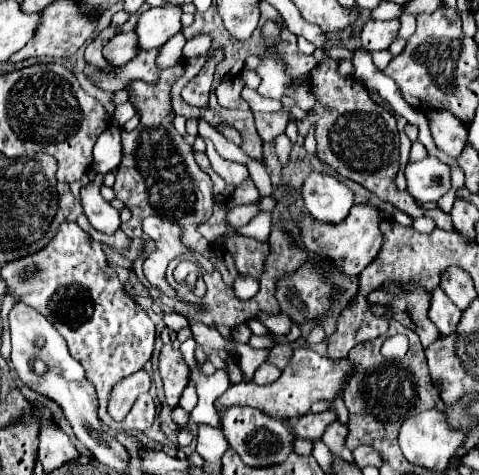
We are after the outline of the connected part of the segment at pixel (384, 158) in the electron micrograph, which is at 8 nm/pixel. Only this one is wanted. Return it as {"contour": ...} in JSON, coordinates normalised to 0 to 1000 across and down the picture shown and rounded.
{"contour":[[[683,124],[666,133],[649,154],[645,171],[666,221],[658,225],[658,293],[666,309],[666,335],[699,356],[704,368],[733,377],[787,411],[795,423],[816,427],[833,444],[858,453],[900,457],[916,482],[950,486],[942,474],[942,453],[908,440],[875,440],[854,406],[837,406],[825,394],[825,368],[833,360],[833,272],[825,251],[766,196],[766,183],[737,162],[712,162],[704,154],[704,128]]]}

